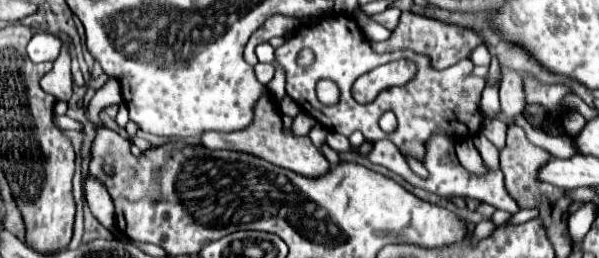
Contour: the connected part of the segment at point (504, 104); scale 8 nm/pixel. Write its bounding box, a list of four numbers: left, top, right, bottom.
[500,67,524,123]

